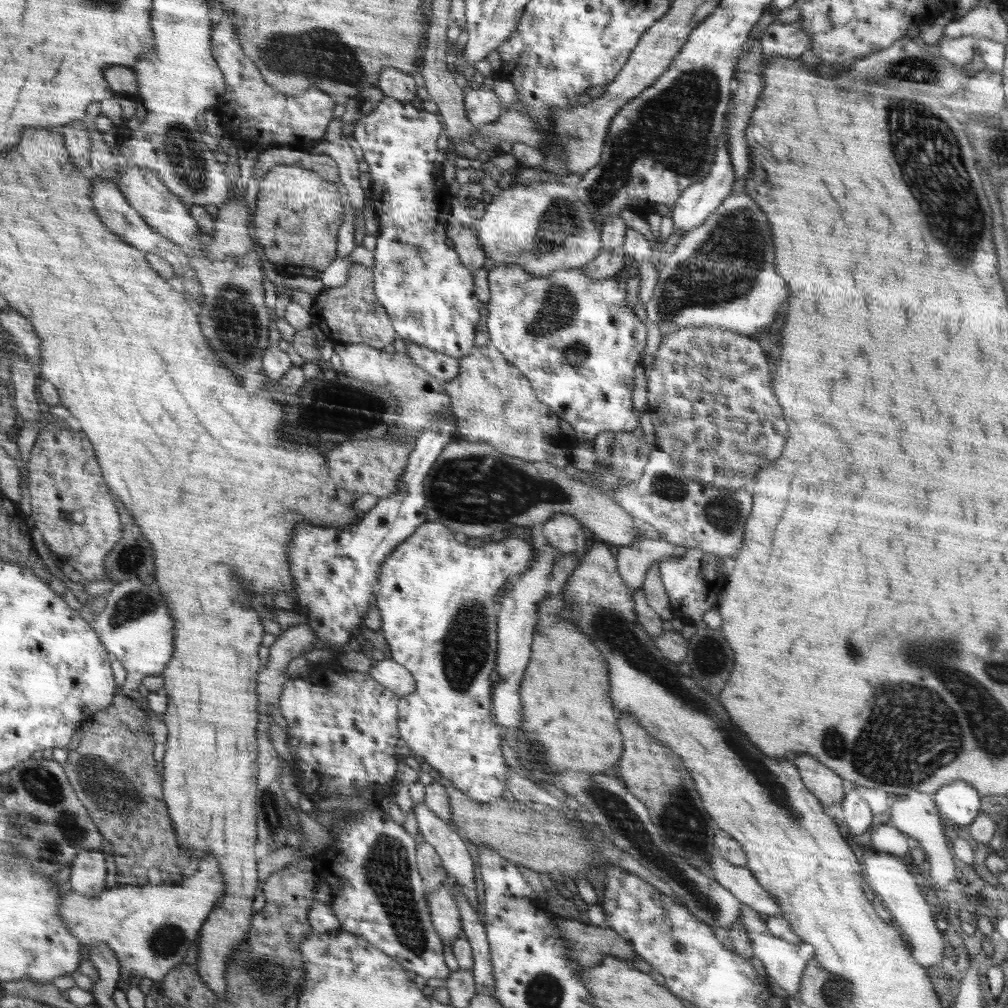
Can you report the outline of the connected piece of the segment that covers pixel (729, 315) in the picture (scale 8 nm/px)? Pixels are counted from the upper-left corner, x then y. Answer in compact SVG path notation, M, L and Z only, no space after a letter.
M744 193L740 195L728 195L720 206L704 221L704 224L689 230L688 234L682 235L675 250L666 257L666 261L658 266L658 280L651 296L645 298L646 314L648 324L658 325L661 336L671 336L680 329L687 326L711 326L720 327L721 329L736 331L738 334L756 334L756 330L764 330L766 326L770 326L778 314L778 308L784 304L784 300L788 298L786 292L786 282L774 272L774 244L772 244L772 236L770 236L770 228L766 222L766 216L758 210L756 202L750 198L750 195Z

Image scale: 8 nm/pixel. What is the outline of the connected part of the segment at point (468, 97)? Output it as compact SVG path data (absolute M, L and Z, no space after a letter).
M474 85L472 91L465 93L464 108L475 128L490 125L505 112L490 86L486 88L482 85Z

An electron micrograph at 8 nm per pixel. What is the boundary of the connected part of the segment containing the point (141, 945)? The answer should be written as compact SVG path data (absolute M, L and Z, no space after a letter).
M208 852L200 862L198 872L176 885L114 885L109 884L99 895L82 896L68 890L64 894L64 920L71 933L78 935L83 946L105 942L116 952L120 962L117 989L126 992L128 986L142 978L161 981L175 969L195 944L208 915L215 910L226 893L226 881L218 858Z

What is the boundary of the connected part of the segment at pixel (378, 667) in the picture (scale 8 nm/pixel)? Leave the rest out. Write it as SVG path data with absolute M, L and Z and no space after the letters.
M385 658L375 662L368 673L376 682L382 683L401 698L412 694L417 685L416 678L411 671L392 659Z

